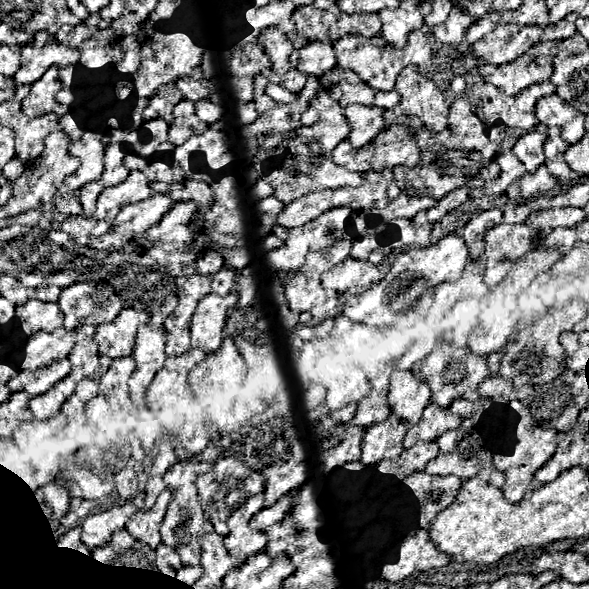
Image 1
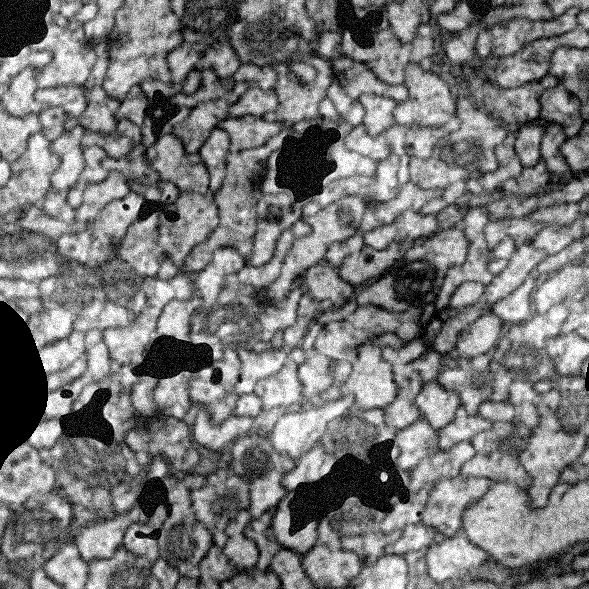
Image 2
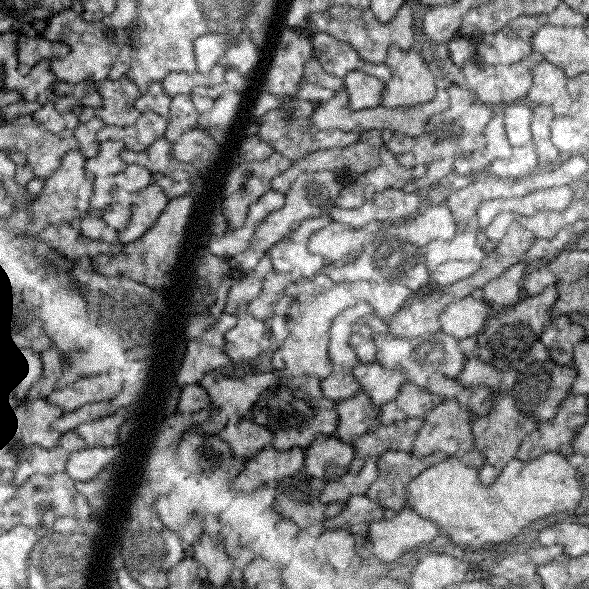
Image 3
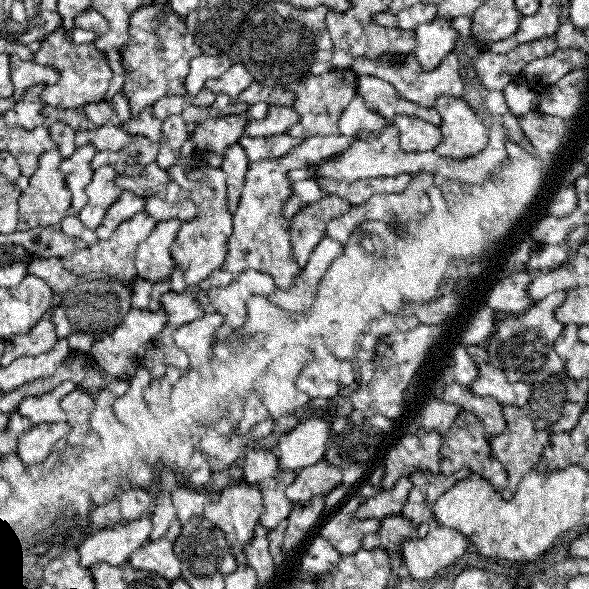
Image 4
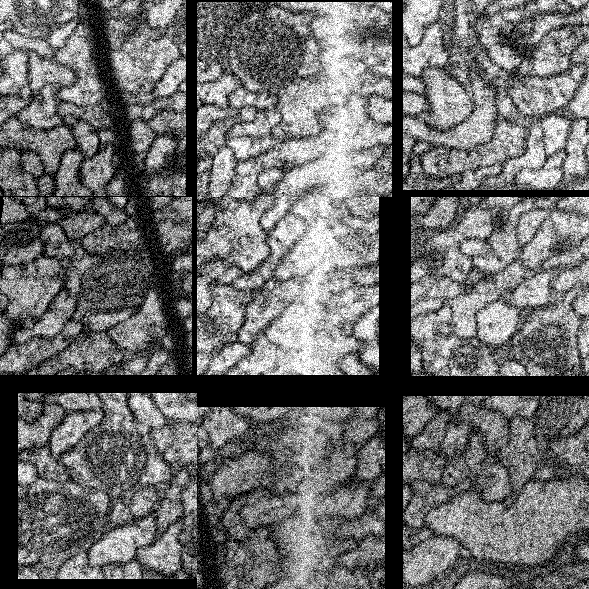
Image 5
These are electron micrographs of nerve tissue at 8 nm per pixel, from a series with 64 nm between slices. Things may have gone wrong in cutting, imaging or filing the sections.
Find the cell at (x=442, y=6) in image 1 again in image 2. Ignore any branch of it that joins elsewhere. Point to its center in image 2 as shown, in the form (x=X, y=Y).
(x=446, y=0)

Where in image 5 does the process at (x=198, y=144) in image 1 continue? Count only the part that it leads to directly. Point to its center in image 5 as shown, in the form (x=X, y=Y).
(x=173, y=229)

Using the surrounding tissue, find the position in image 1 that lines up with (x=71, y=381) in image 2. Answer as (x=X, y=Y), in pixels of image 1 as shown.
(x=64, y=376)

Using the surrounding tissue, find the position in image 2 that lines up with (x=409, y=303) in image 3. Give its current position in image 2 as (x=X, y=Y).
(x=427, y=326)

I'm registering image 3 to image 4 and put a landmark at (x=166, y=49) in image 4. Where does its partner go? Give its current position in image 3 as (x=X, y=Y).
(x=174, y=28)

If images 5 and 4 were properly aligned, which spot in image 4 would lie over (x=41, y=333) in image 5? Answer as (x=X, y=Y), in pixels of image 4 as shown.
(x=30, y=353)

